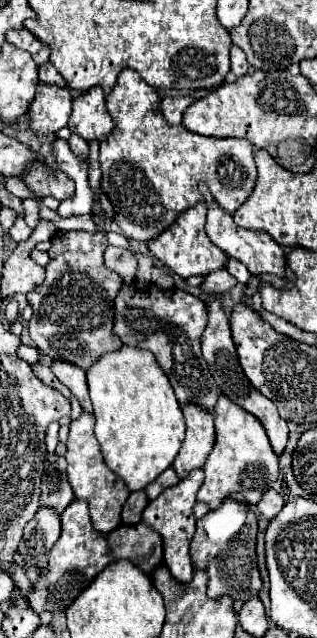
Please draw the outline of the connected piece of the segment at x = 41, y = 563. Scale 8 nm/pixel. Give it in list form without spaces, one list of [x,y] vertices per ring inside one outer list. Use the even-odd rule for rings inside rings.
[[[39,509],[35,519],[25,525],[23,541],[19,543],[19,553],[25,561],[25,567],[37,567],[39,571],[47,571],[49,551],[61,535],[61,521],[57,513],[51,509]]]

